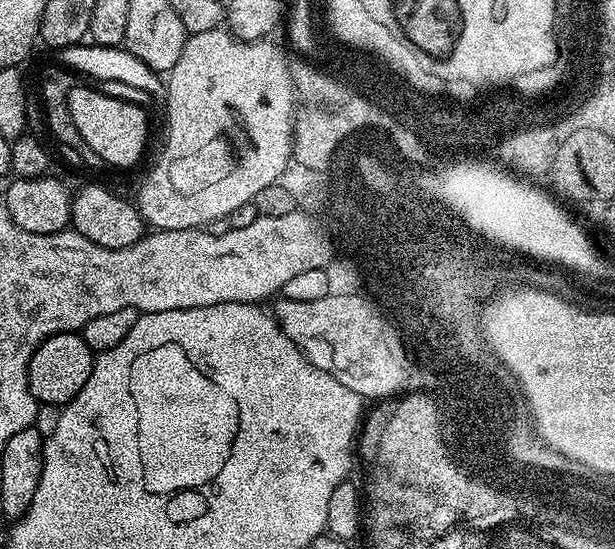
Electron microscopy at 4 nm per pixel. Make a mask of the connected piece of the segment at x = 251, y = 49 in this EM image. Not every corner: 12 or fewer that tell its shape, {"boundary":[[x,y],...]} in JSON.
{"boundary":[[186,39],[165,149],[135,203],[205,228],[293,160],[272,39]]}

